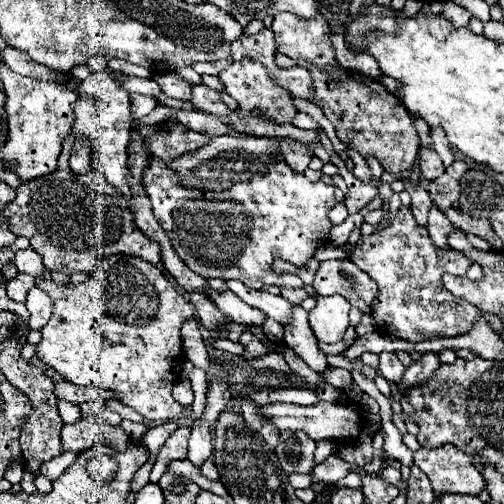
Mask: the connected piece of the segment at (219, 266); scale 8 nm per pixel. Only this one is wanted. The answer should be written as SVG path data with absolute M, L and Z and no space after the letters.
M163 122L169 130L167 136L151 136L151 152L155 152L155 164L143 174L143 184L153 204L153 214L175 252L187 268L203 278L239 280L249 288L261 290L263 286L301 288L303 282L295 274L277 274L273 270L275 256L303 268L309 258L323 244L329 242L331 220L329 212L337 204L333 186L323 182L309 182L303 174L293 172L285 160L279 160L267 176L233 184L227 190L199 192L175 184L175 174L167 170L167 164L183 152L197 150L209 138L185 128L183 124Z

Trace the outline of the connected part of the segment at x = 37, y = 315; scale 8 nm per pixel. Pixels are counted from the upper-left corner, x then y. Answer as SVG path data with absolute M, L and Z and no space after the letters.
M35 286L29 290L25 306L31 314L31 318L29 318L31 330L41 330L47 324L47 320L51 318L51 310L53 310L51 298L39 286Z

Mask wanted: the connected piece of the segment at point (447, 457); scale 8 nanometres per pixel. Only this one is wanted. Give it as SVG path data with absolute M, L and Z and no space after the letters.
M445 444L435 450L421 447L414 452L413 459L431 480L435 494L479 494L485 488L483 476L471 464L471 458L455 444Z

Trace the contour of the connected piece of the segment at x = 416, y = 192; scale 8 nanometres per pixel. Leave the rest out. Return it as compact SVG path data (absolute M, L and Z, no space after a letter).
M403 180L403 182L405 182L407 192L409 192L411 198L413 198L411 212L413 212L415 220L417 220L417 224L427 226L427 212L429 212L429 208L433 206L433 202L431 202L431 198L429 198L429 192L427 192L423 186L409 186L407 182L411 182L411 180Z

